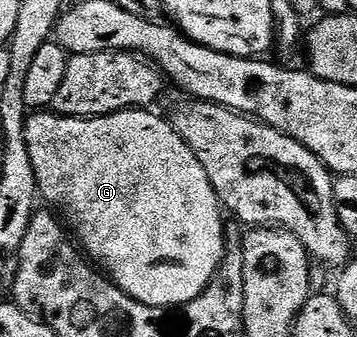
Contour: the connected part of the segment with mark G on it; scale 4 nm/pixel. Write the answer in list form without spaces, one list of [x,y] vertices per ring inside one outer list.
[[[144,107],[142,109],[122,109],[104,117],[63,117],[54,111],[35,111],[28,116],[24,133],[29,157],[33,163],[33,171],[36,173],[38,196],[42,200],[44,197],[52,205],[48,206],[62,214],[65,221],[65,216],[67,216],[66,224],[70,226],[73,233],[73,228],[75,228],[74,236],[77,241],[77,236],[79,236],[78,244],[82,252],[96,266],[105,270],[106,276],[114,281],[116,287],[128,293],[133,299],[153,307],[169,309],[188,305],[190,301],[197,299],[197,295],[205,291],[213,275],[220,272],[222,265],[219,264],[223,261],[223,217],[225,218],[225,213],[219,204],[219,196],[215,194],[213,183],[209,183],[209,175],[205,175],[205,167],[201,167],[197,155],[183,142],[181,135],[177,135],[177,131],[166,116],[158,117],[157,114],[151,112],[155,111]]]

